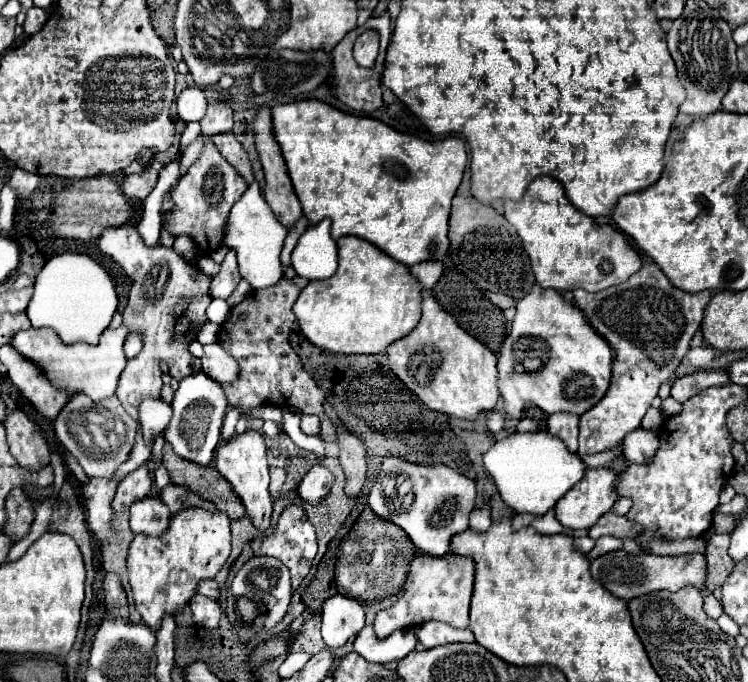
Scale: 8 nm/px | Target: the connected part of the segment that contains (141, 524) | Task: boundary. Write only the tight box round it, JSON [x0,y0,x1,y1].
[129,496,171,536]

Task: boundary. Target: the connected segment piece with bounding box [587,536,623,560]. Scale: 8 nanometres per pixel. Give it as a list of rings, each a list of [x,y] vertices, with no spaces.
[[[601,536],[601,538],[595,542],[595,548],[593,548],[587,556],[589,556],[589,560],[595,560],[597,556],[607,554],[607,552],[613,552],[613,550],[619,550],[619,548],[623,548],[623,540],[613,538],[613,536]]]

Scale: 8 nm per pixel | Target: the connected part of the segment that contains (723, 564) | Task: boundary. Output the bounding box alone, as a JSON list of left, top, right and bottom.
[707,534,731,590]

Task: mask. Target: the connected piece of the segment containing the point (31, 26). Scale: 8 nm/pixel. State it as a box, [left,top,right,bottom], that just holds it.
[23,8,47,34]

